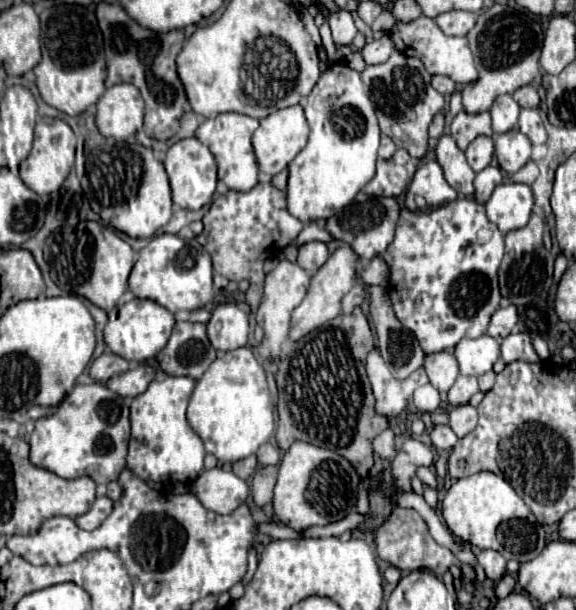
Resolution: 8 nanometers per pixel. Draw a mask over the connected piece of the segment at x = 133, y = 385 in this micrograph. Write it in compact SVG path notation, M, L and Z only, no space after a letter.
M138 364L134 370L112 376L108 380L108 388L118 392L122 398L126 398L126 396L134 398L148 388L148 384L154 380L154 376L156 376L156 372L150 364Z

